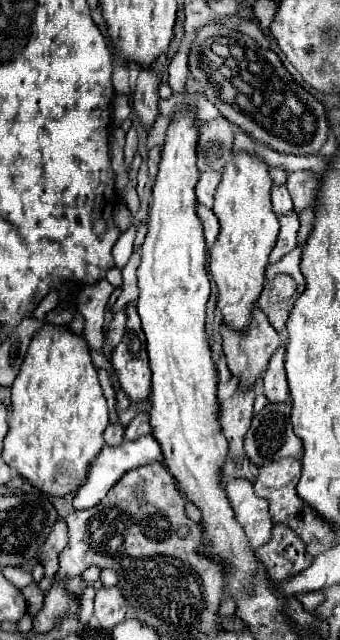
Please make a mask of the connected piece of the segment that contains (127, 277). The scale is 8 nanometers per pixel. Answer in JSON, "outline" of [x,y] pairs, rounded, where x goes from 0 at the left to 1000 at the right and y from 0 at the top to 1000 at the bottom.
{"outline":[[[409,388],[391,394],[391,400],[379,403],[374,416],[362,419],[362,447],[356,447],[356,459],[332,478],[338,488],[362,484],[379,472],[391,472],[403,463],[409,463],[409,453],[403,453],[403,431],[397,431],[397,422],[409,416]]]}

